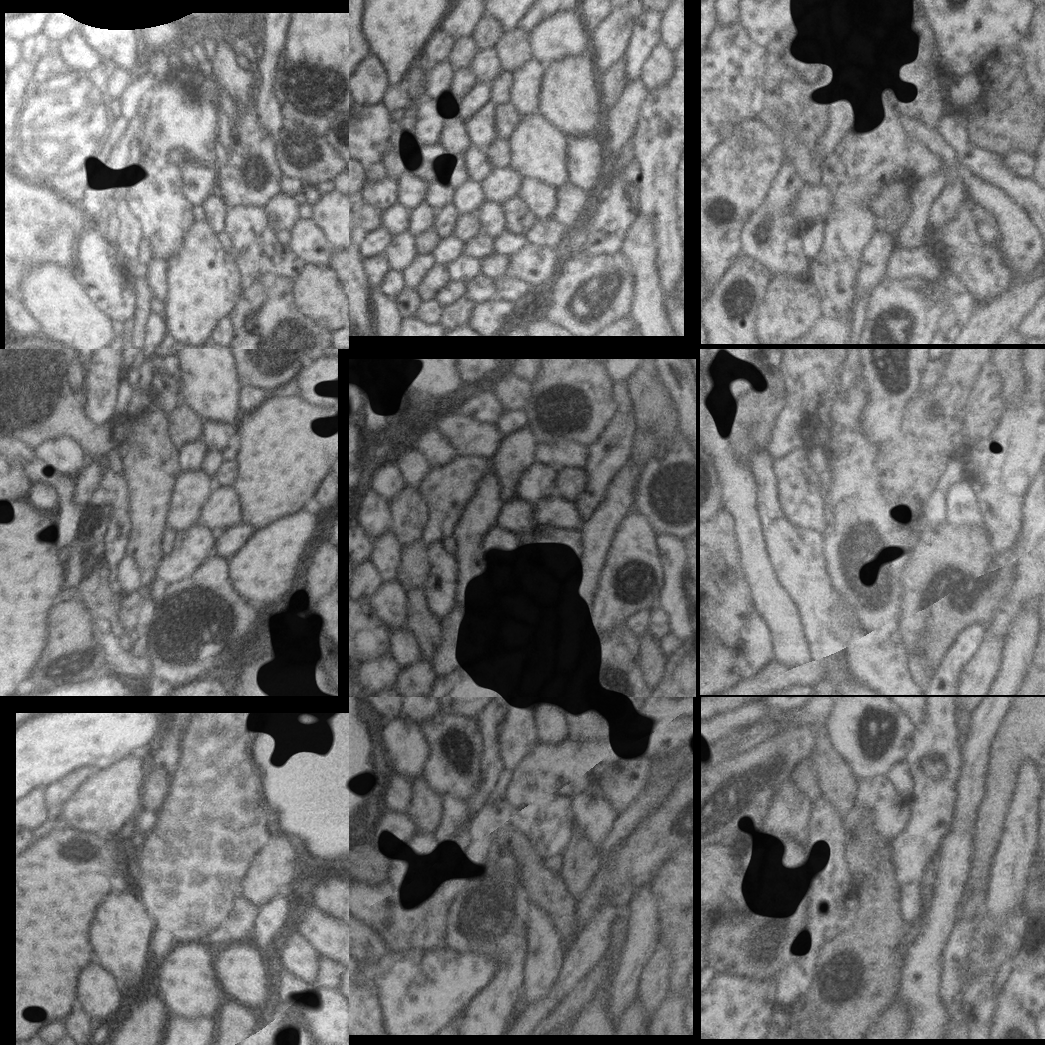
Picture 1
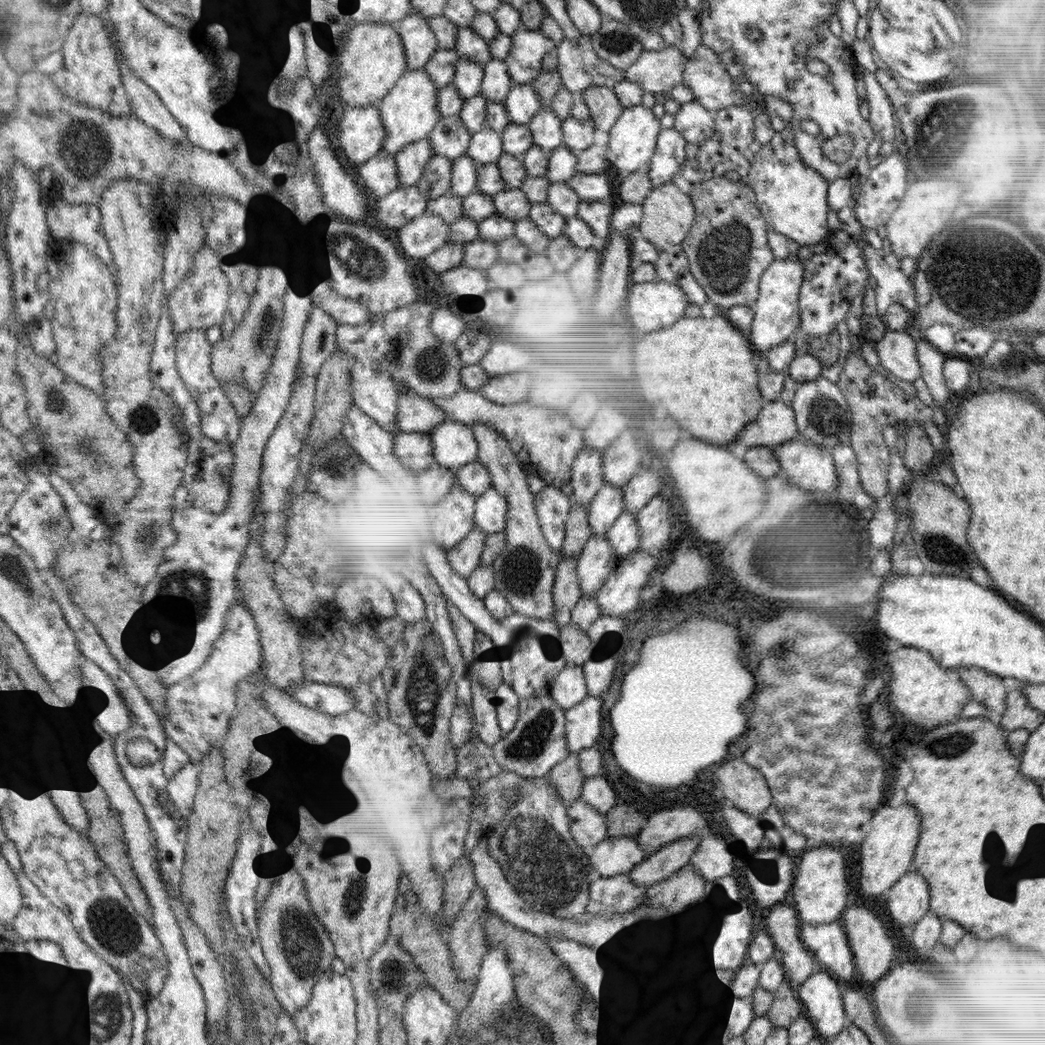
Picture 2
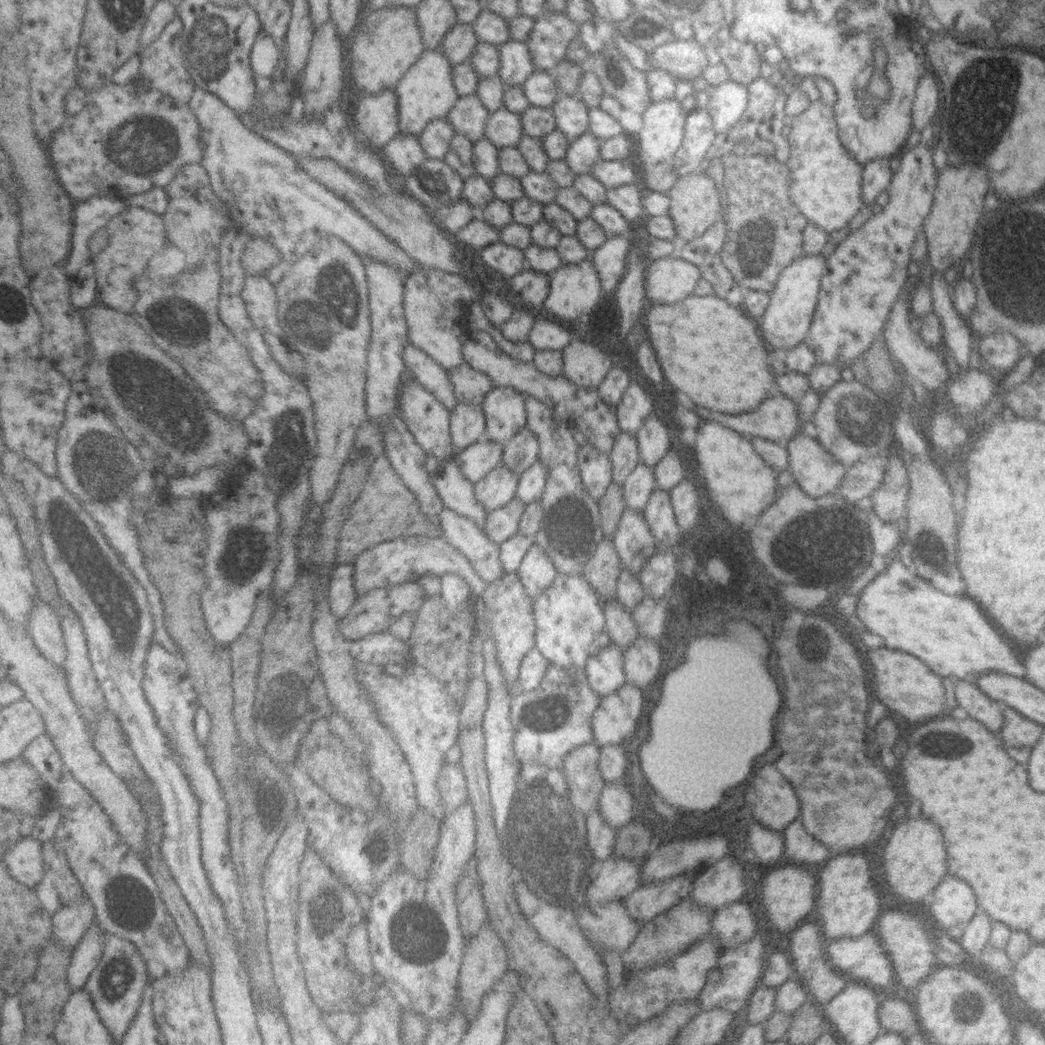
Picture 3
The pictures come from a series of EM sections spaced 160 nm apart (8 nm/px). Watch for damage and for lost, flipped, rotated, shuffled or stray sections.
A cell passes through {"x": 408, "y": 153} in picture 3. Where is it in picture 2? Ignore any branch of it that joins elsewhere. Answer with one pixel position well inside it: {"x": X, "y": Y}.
{"x": 379, "y": 176}

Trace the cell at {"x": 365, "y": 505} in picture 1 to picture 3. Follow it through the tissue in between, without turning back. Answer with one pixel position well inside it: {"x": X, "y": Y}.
{"x": 653, "y": 441}

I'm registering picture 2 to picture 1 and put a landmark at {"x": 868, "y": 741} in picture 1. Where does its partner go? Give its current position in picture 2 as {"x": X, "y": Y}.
{"x": 205, "y": 730}

